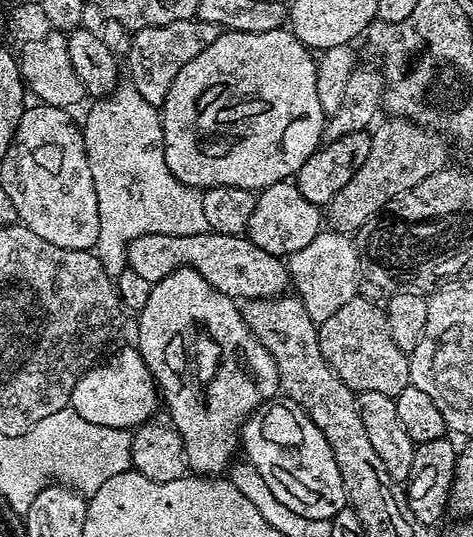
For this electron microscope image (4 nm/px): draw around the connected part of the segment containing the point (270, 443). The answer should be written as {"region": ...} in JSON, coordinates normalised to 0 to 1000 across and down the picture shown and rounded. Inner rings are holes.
{"region":[[[569,747],[543,758],[507,791],[505,823],[518,840],[522,860],[554,881],[554,896],[571,903],[571,918],[622,955],[649,966],[700,970],[725,944],[736,942],[732,903],[723,903],[723,881],[681,799],[655,784],[636,758],[615,749]]]}

